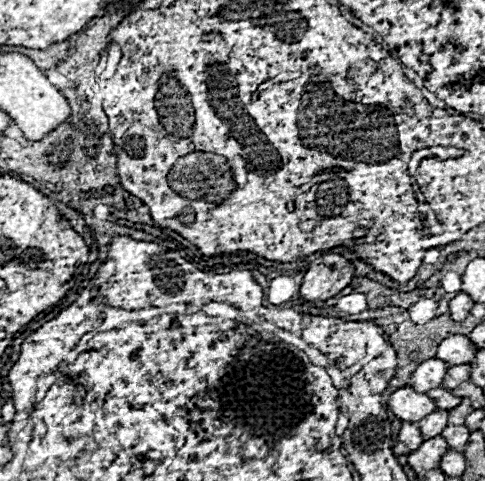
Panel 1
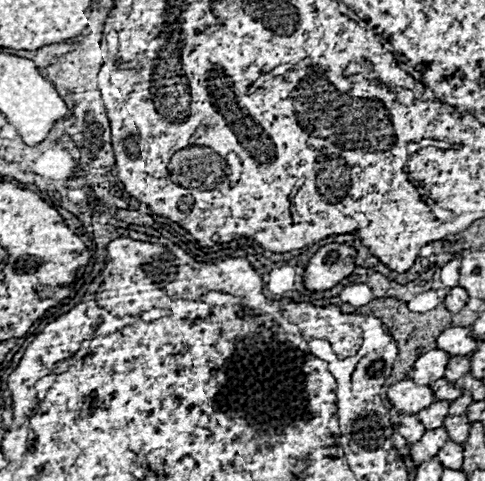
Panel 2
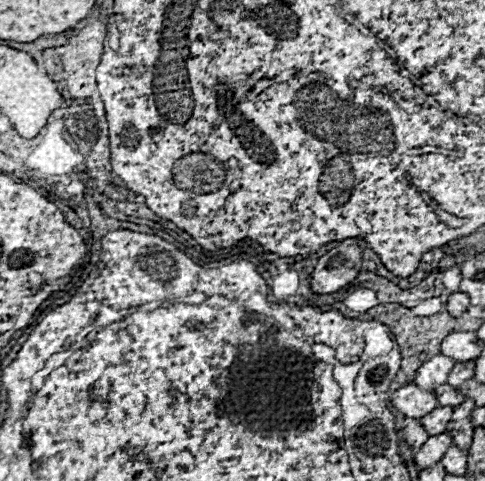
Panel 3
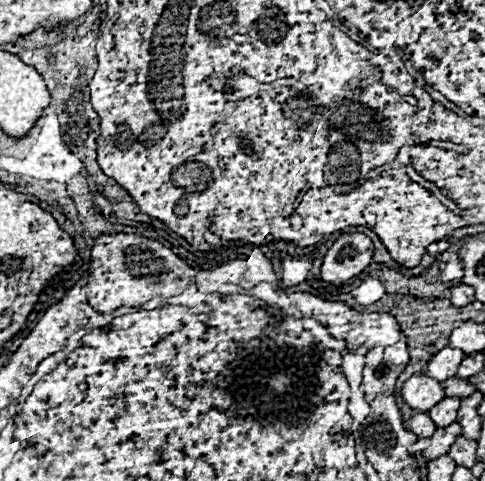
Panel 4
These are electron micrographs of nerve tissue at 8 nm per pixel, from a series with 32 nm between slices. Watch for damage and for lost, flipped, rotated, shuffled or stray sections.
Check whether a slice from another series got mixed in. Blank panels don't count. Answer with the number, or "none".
none

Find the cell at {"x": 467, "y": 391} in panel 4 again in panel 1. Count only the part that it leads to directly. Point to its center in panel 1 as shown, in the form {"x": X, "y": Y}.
{"x": 443, "y": 398}

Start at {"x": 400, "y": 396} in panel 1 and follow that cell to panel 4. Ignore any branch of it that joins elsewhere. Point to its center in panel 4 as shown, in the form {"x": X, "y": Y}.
{"x": 421, "y": 393}

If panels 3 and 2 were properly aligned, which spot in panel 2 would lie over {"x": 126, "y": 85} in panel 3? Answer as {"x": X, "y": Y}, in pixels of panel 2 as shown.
{"x": 123, "y": 79}

